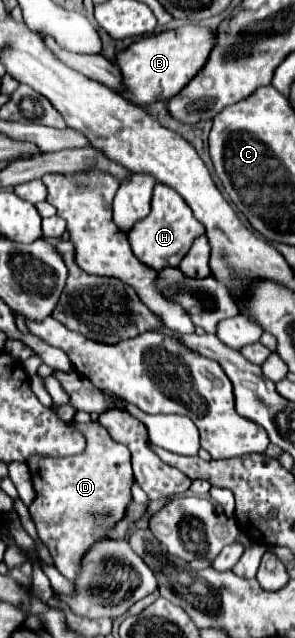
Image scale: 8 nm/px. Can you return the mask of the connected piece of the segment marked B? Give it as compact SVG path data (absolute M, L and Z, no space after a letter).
M181 25L173 31L161 31L151 37L143 37L133 43L129 49L117 55L117 67L121 69L125 87L129 93L123 93L135 105L149 105L155 101L167 101L177 95L209 59L211 49L215 47L217 31L199 25Z

